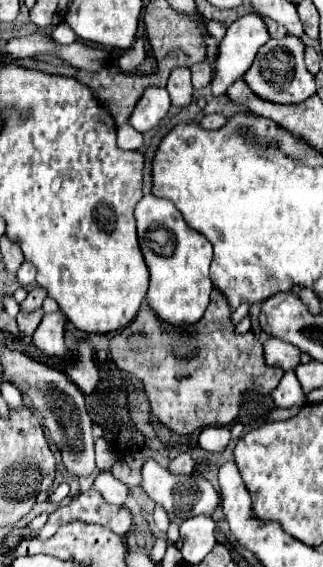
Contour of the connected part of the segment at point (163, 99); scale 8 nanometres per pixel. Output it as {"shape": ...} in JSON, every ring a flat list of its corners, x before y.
{"shape":[[148,87,142,93,140,101,136,103,136,109,132,111,132,117,128,119,128,123,136,131,144,133,144,131,156,127,168,113,168,109,170,109,168,91,162,87]]}

